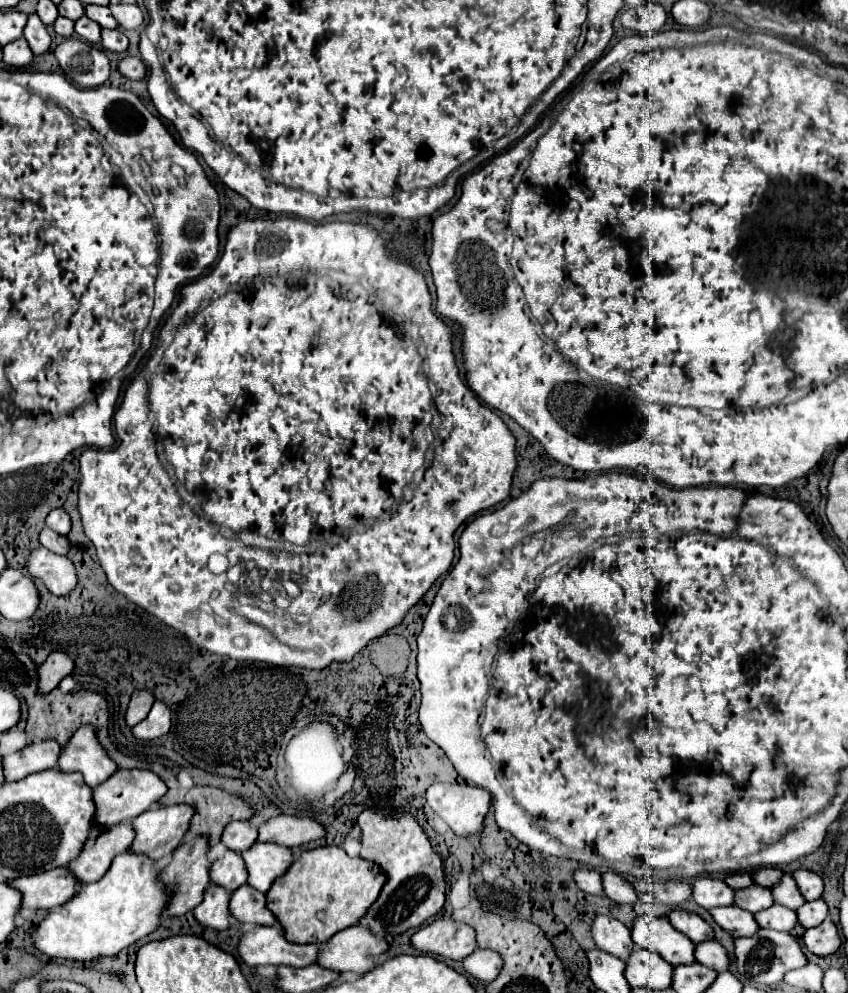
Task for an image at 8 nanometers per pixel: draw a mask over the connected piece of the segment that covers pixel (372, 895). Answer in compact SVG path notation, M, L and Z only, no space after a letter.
M334 845L318 847L318 849L306 851L284 873L284 877L276 879L274 885L270 887L270 891L266 893L266 899L268 899L268 909L276 915L276 919L284 927L284 935L288 941L292 941L292 943L326 943L332 935L336 935L338 931L342 931L346 927L356 925L366 915L370 905L380 895L384 881L386 881L386 875L380 869L380 865L376 865L374 861L350 857L350 855L346 855L344 849L334 847Z

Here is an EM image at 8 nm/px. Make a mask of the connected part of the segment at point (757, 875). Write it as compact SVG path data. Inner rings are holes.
M762 867L762 869L756 869L754 873L752 873L752 877L756 879L756 885L762 885L762 887L774 887L776 883L780 883L780 879L782 879L782 871L780 869L776 869L776 867Z

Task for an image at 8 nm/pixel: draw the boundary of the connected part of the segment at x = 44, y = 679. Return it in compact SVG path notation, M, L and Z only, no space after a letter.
M64 651L50 653L50 657L38 669L40 693L48 693L54 687L58 687L62 677L70 675L72 671L74 671L74 659L68 653L64 653Z

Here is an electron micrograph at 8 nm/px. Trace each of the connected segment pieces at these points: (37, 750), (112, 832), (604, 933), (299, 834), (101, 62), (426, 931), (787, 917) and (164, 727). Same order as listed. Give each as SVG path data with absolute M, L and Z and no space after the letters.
M54 739L30 743L22 751L4 757L6 781L20 781L32 773L54 769L58 765L62 747Z
M118 823L114 827L104 829L98 837L88 839L82 855L78 855L70 863L72 871L76 871L82 883L92 883L100 879L112 865L112 859L130 849L134 837L136 831L132 823Z
M596 915L594 925L592 925L592 935L598 949L622 961L626 961L636 949L636 943L630 937L630 929L622 925L618 919L608 917L608 915Z
M278 815L260 825L258 841L280 843L284 847L298 847L316 839L326 837L326 825L318 823L314 817L296 817L296 815Z
M70 37L54 49L54 55L62 71L70 75L78 87L100 87L110 79L110 61L106 53L92 43Z
M444 915L438 921L418 929L418 933L412 935L412 945L422 953L460 961L476 949L476 931L466 923Z
M772 905L770 909L764 909L754 915L756 923L762 929L774 929L774 931L792 931L798 925L796 911L784 907L784 905Z
M156 701L148 717L132 727L132 733L136 739L146 741L146 739L156 739L156 737L166 735L170 727L172 727L172 709L166 703Z

